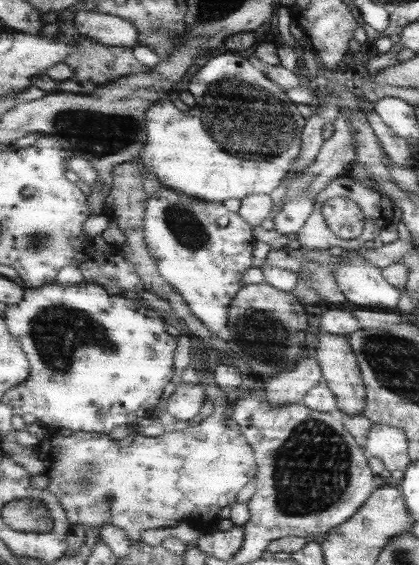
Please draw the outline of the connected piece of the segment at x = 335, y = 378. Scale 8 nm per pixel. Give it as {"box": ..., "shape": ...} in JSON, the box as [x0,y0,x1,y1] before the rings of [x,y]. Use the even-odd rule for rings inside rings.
{"box":[313,331,365,415],"shape":[[[321,331],[317,334],[317,348],[313,350],[320,368],[320,378],[335,395],[337,410],[349,415],[361,414],[361,409],[365,407],[365,390],[355,355],[345,336],[331,335],[331,333]]]}

